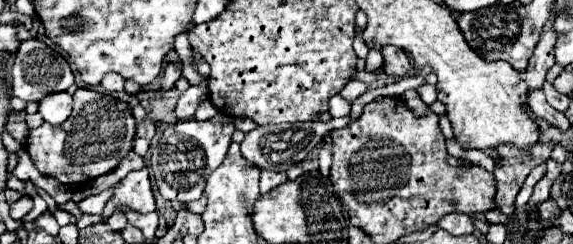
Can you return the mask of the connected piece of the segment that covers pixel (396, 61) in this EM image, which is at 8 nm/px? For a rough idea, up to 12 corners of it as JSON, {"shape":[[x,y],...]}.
{"shape":[[385,45],[383,71],[403,77],[411,61],[403,49]]}

